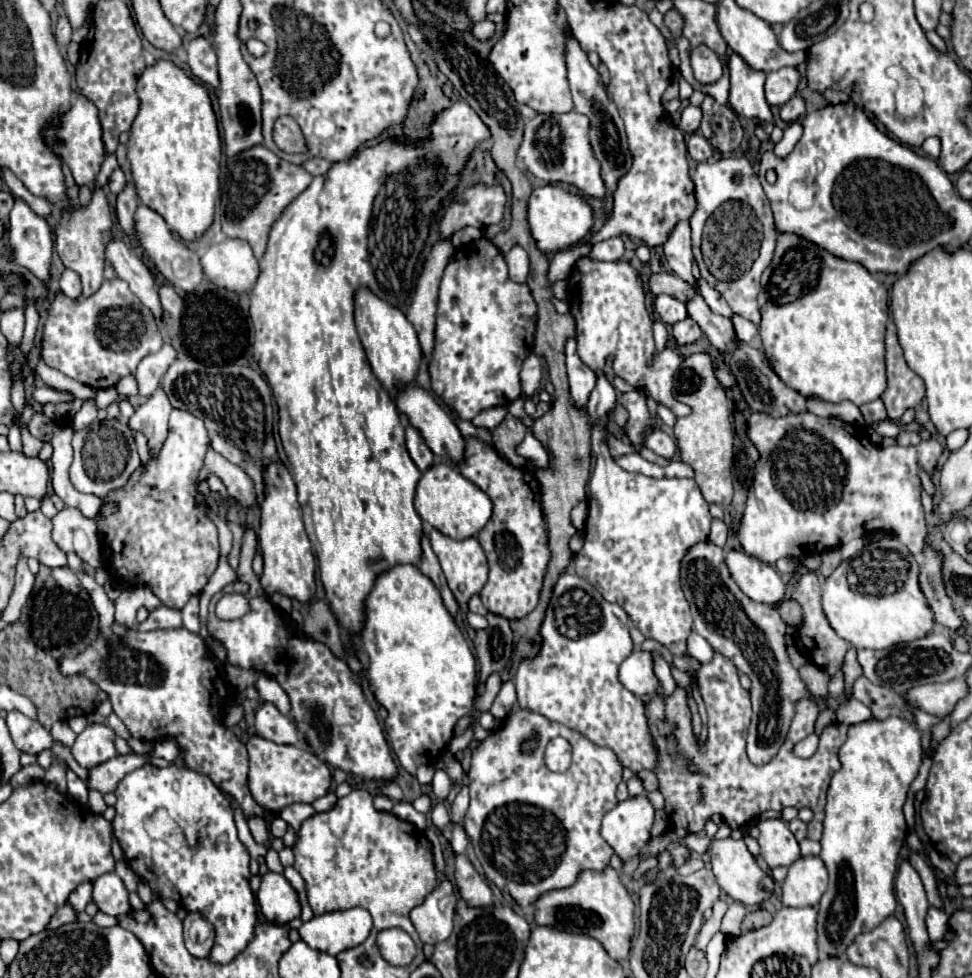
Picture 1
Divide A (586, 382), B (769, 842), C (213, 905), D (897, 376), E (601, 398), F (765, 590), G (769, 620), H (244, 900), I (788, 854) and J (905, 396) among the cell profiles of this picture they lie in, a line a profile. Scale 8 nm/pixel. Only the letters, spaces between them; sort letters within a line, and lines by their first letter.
A
B I
C H
D J
E
F
G

